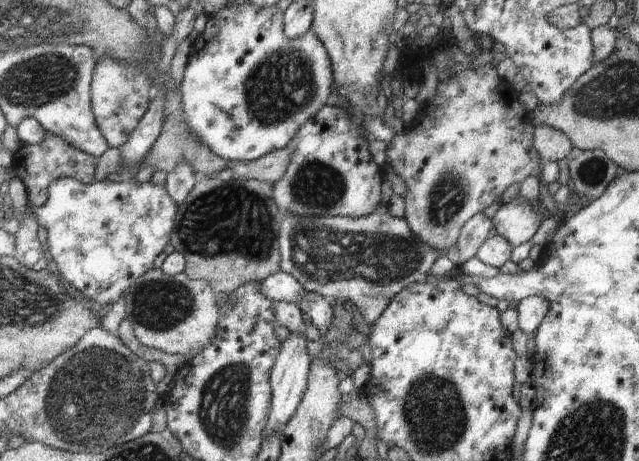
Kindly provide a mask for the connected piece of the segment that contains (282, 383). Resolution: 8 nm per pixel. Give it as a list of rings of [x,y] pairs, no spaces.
[[[289,332],[287,338],[281,341],[281,347],[272,370],[270,371],[270,388],[272,389],[271,407],[264,429],[264,439],[271,434],[279,434],[282,427],[289,421],[300,404],[307,385],[310,361],[312,360],[306,348],[306,338],[301,334]]]

